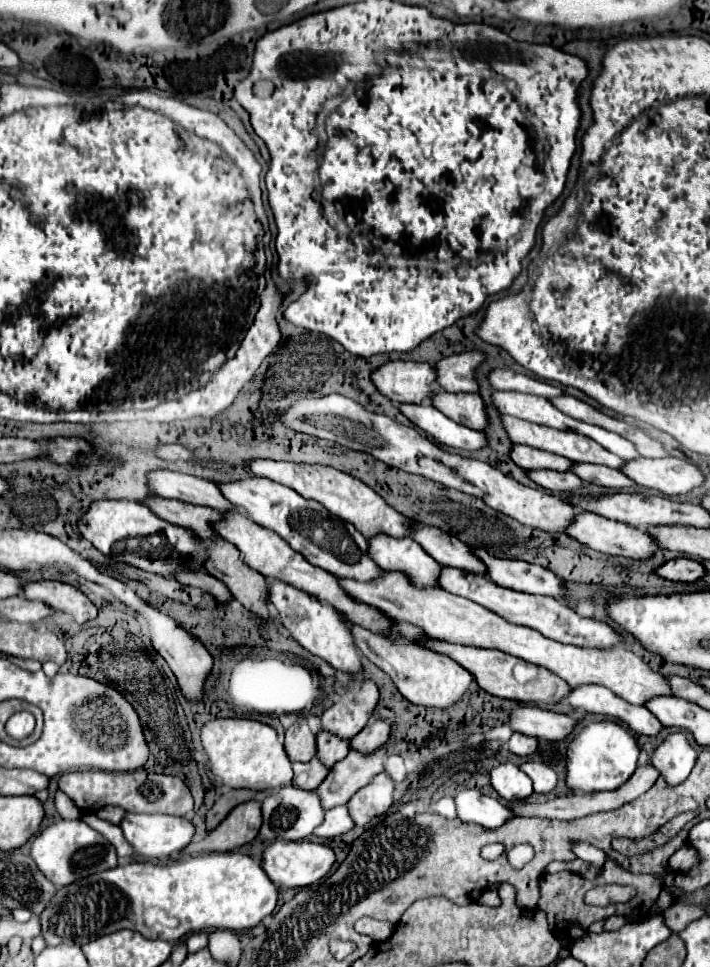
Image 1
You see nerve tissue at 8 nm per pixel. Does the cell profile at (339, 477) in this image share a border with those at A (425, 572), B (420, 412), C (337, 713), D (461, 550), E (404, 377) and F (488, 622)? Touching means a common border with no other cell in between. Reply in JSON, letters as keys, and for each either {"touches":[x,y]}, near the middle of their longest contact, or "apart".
{"A":{"touches":[389,535]},"B":"apart","C":"apart","D":{"touches":[410,528]},"E":"apart","F":"apart"}

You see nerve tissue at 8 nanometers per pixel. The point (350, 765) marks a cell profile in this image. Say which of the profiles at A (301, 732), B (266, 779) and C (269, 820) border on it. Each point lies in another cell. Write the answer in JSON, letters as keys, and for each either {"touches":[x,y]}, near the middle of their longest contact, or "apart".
{"A":"apart","B":"apart","C":{"touches":[320,800]}}

